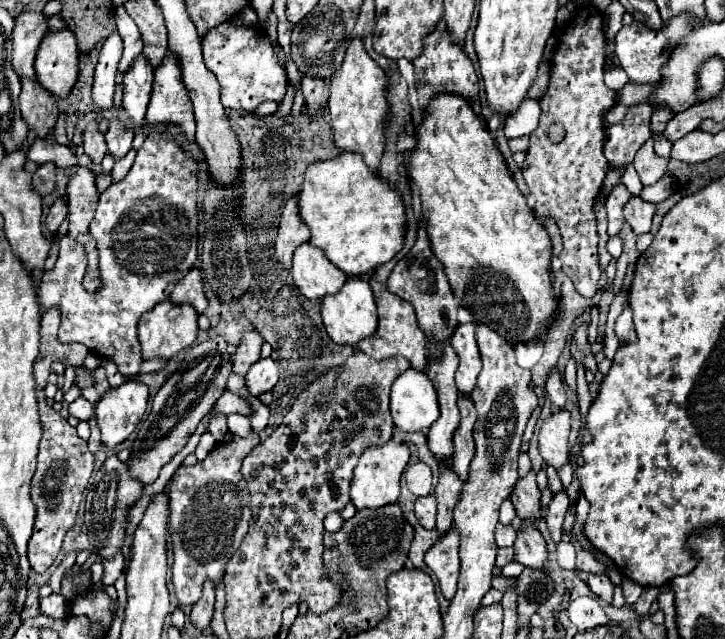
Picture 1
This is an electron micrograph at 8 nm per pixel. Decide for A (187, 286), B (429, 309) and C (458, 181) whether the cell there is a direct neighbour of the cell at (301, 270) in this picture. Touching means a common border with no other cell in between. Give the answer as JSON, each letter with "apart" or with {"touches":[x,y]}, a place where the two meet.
{"A":"apart","B":"apart","C":"apart"}

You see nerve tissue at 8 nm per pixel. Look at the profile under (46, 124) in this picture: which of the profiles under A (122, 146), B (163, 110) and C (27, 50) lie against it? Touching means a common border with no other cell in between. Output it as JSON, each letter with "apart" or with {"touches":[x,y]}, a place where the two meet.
{"A":"apart","B":"apart","C":{"touches":[28,78]}}

